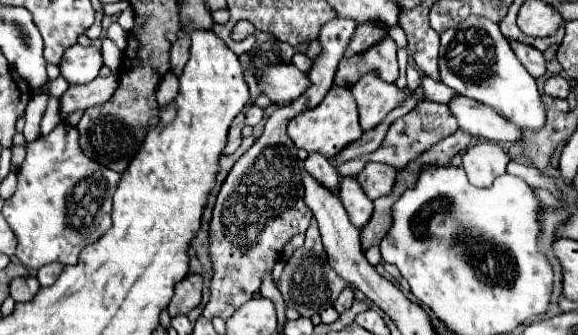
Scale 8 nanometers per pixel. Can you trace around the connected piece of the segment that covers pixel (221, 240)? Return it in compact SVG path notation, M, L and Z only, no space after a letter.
M335 17L333 21L323 25L319 33L323 53L313 61L313 67L307 73L311 79L311 87L299 99L273 111L273 115L265 123L263 135L249 147L245 155L241 155L241 159L227 175L217 195L217 205L211 219L209 251L215 275L211 281L211 299L203 311L203 317L229 319L243 303L253 297L255 291L259 291L265 271L275 265L275 261L283 253L285 243L293 235L307 231L311 211L303 201L303 171L299 165L297 147L287 135L287 123L301 111L317 107L329 93L329 89L333 87L337 65L343 59L355 29L357 23L343 17Z

